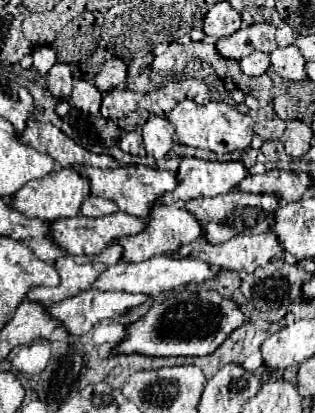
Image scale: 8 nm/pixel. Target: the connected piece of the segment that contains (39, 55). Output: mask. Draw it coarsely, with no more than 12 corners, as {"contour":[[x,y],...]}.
{"contour":[[36,47],[32,51],[32,67],[42,75],[56,63],[52,47]]}

